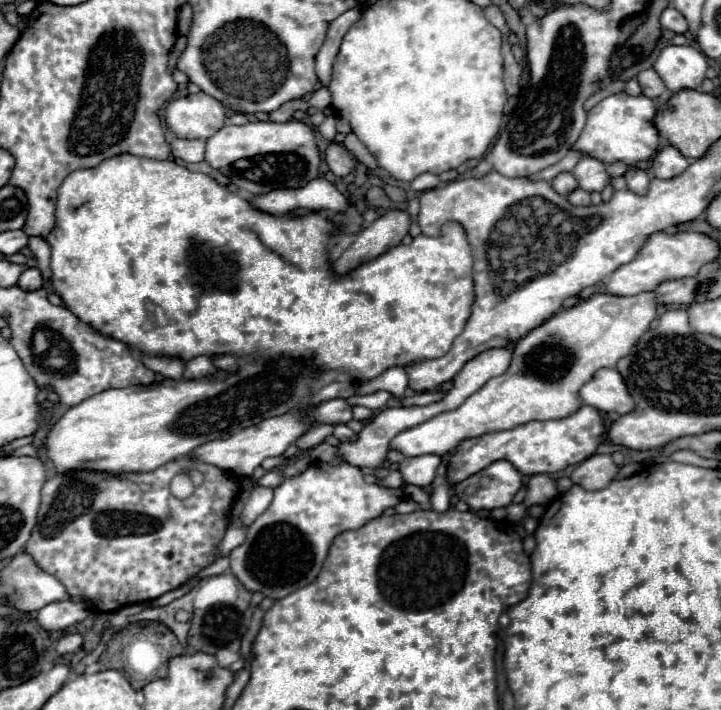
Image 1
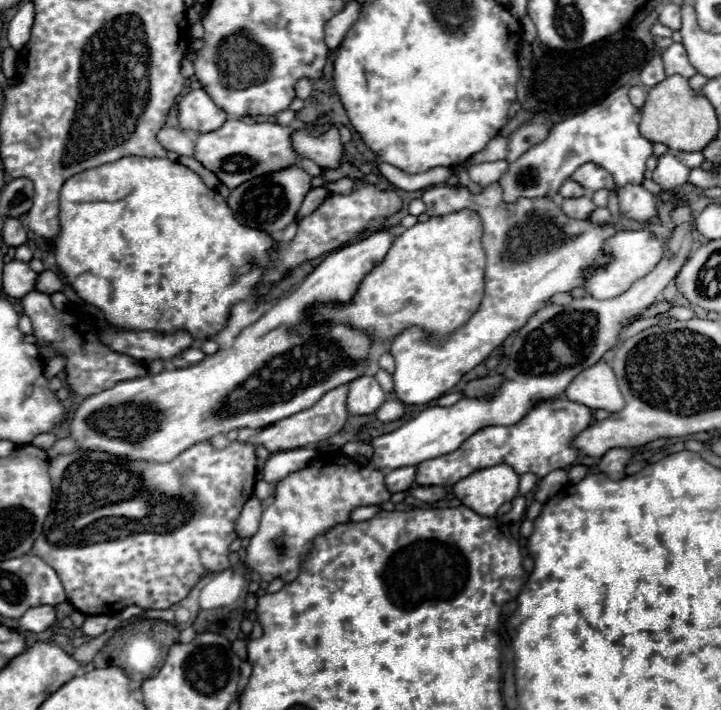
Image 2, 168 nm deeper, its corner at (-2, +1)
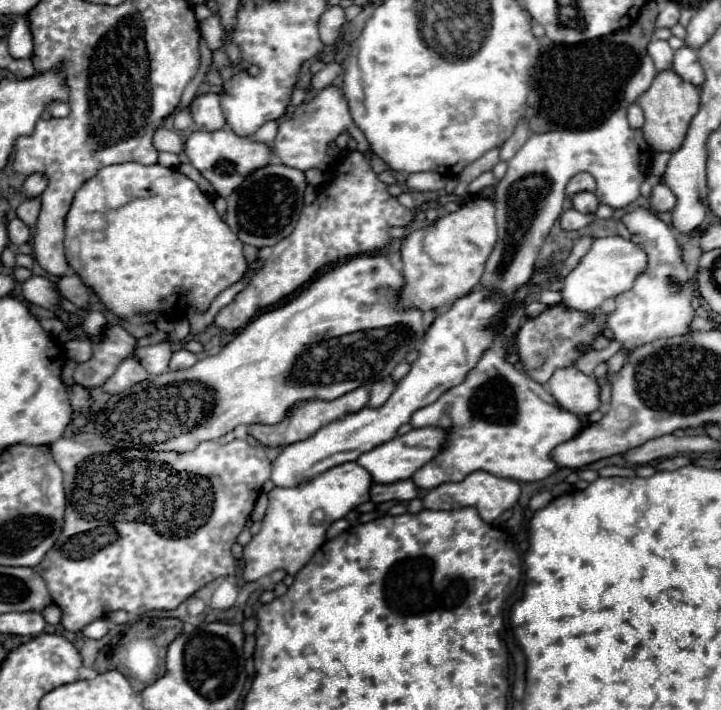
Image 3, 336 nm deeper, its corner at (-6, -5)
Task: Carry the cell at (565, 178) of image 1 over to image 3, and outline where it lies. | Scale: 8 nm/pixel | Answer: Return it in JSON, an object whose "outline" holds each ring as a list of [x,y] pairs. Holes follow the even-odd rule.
{"outline":[[[576,193],[570,197],[570,201],[580,213],[594,213],[598,207],[598,197],[594,193]]]}

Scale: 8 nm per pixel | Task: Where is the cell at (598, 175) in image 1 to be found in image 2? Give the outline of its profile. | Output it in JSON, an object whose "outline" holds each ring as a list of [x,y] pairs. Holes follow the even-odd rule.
{"outline":[[[586,163],[582,167],[578,167],[574,173],[572,173],[572,179],[576,183],[580,183],[588,193],[594,193],[598,189],[608,189],[608,191],[614,191],[614,181],[612,181],[612,175],[594,165],[594,163]]]}

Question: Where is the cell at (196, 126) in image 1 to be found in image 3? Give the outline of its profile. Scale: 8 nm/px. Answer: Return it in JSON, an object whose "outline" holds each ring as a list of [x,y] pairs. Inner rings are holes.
{"outline":[[[204,93],[190,103],[190,115],[198,131],[218,131],[224,127],[224,115],[216,93]]]}

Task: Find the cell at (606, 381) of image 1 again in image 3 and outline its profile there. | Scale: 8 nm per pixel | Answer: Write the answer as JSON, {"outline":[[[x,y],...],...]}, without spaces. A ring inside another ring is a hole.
{"outline":[[[576,367],[558,369],[552,381],[548,381],[548,389],[564,409],[576,415],[590,415],[602,405],[598,379],[594,375],[584,375]]]}

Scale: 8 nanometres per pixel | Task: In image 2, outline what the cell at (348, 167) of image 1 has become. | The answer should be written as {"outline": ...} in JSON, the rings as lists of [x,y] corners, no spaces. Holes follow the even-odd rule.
{"outline":[[[304,125],[292,131],[292,149],[300,159],[312,159],[322,169],[338,167],[342,159],[342,143],[338,135],[338,127],[330,125],[322,135],[310,135],[312,125]]]}

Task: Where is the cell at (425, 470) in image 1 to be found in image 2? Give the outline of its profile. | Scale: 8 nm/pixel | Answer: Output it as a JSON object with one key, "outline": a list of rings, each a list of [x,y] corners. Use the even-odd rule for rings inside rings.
{"outline":[[[400,467],[400,469],[386,471],[384,483],[386,483],[386,487],[388,487],[390,493],[408,491],[412,487],[412,483],[414,483],[414,473],[416,473],[414,467]]]}

